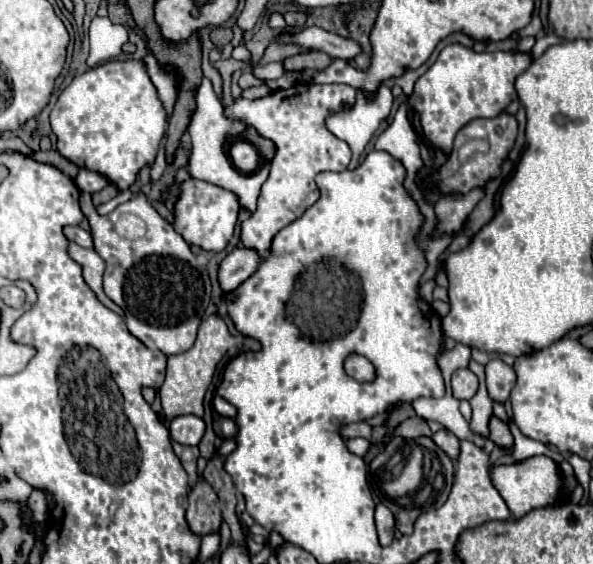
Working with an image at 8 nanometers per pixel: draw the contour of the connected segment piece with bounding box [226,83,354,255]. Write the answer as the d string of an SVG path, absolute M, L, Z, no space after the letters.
M300 83L290 89L270 93L258 101L236 99L234 105L226 107L226 115L230 115L230 119L252 125L262 137L276 143L276 157L272 159L270 177L262 185L258 209L240 227L240 241L246 249L258 251L260 255L268 253L272 237L318 201L320 193L314 177L322 171L344 171L348 167L352 157L348 143L336 135L330 135L322 119L326 119L326 111L346 107L350 99L354 99L354 87L350 85Z

